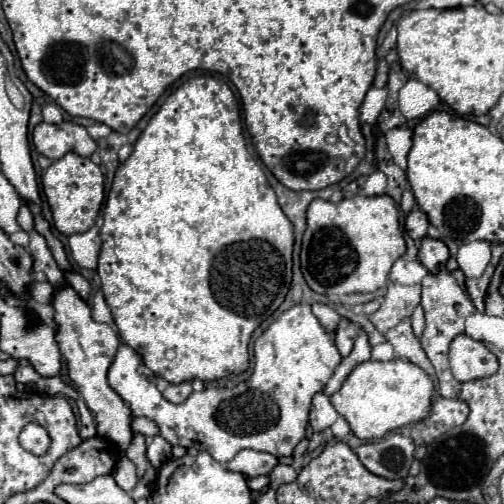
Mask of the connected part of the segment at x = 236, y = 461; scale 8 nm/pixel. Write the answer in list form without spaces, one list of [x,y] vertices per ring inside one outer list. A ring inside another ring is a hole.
[[[241,450],[229,464],[225,464],[225,468],[229,468],[229,472],[241,472],[253,478],[253,476],[261,476],[263,472],[267,474],[267,468],[271,470],[275,464],[277,464],[277,458],[267,452]]]

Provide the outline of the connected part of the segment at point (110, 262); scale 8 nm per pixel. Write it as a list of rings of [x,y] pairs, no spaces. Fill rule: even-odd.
[[[207,74],[189,78],[163,102],[159,112],[151,118],[151,122],[135,142],[133,154],[117,168],[111,192],[102,210],[103,226],[99,236],[103,244],[101,244],[97,274],[101,278],[101,290],[105,294],[105,302],[111,308],[121,340],[141,356],[143,364],[155,376],[165,378],[169,384],[191,382],[195,378],[211,382],[243,374],[249,368],[247,346],[253,330],[281,306],[291,286],[293,224],[289,224],[287,216],[281,212],[277,196],[269,186],[262,166],[245,146],[241,119],[239,104],[223,80]]]

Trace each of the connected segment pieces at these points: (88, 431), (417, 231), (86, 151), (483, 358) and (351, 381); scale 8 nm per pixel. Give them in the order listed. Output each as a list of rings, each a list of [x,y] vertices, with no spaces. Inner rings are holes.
[[[73,390],[69,396],[75,400],[75,404],[77,404],[77,408],[79,408],[79,416],[81,416],[81,430],[79,430],[79,434],[81,434],[81,438],[85,440],[85,438],[97,436],[97,430],[95,430],[95,418],[93,418],[93,414],[89,412],[89,408],[87,408],[83,396],[81,396],[77,390]]]
[[[419,208],[411,210],[405,218],[405,230],[413,240],[421,240],[427,236],[427,228],[429,228],[429,220],[425,216],[425,212],[421,212]]]
[[[41,122],[33,130],[32,141],[37,152],[47,156],[49,160],[59,160],[67,152],[91,156],[97,148],[97,142],[87,134],[87,130],[73,122],[63,124]]]
[[[467,334],[455,336],[449,352],[451,372],[459,382],[485,378],[497,372],[497,356],[479,340],[473,340]]]
[[[395,358],[389,362],[367,360],[355,366],[343,386],[331,396],[335,410],[349,422],[351,432],[361,440],[377,440],[429,414],[433,396],[431,378],[413,362]]]

